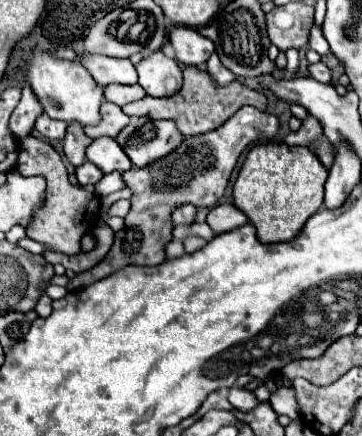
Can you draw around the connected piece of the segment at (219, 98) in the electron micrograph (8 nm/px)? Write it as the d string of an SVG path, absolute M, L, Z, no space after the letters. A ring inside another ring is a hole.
M184 68L184 84L182 88L166 98L152 98L152 96L144 96L142 100L136 100L132 104L122 106L122 110L128 116L146 116L146 118L172 118L178 124L178 130L184 136L198 136L198 134L206 134L212 132L216 128L220 128L232 114L238 112L238 108L242 108L244 104L250 104L258 110L266 108L266 96L242 86L240 82L232 82L228 86L214 86L210 76L204 70L198 68Z

